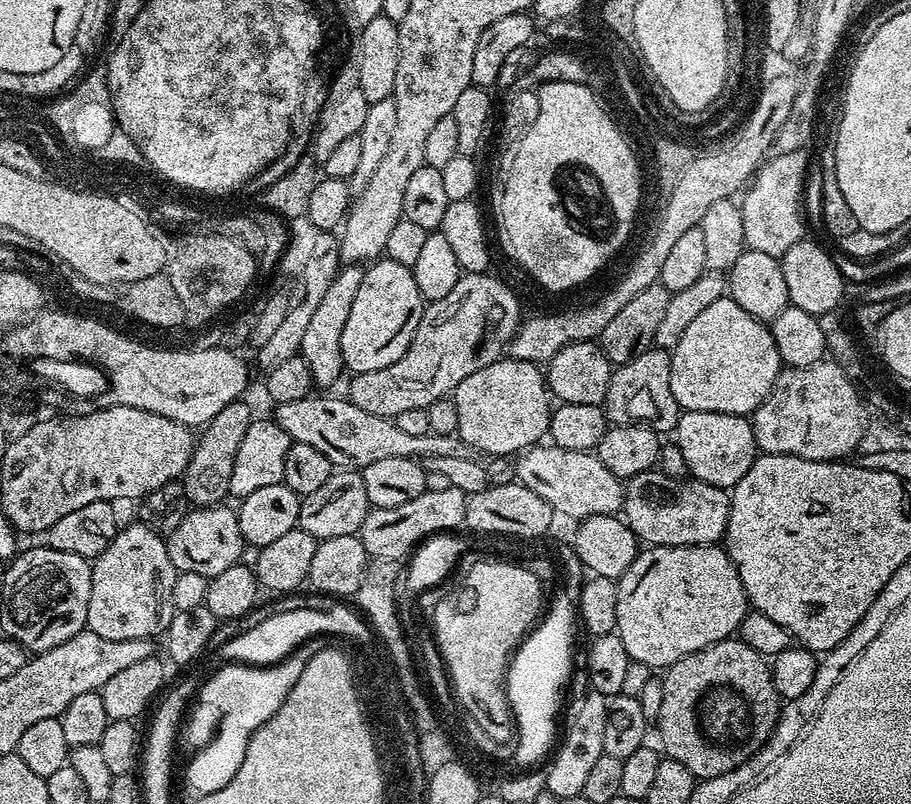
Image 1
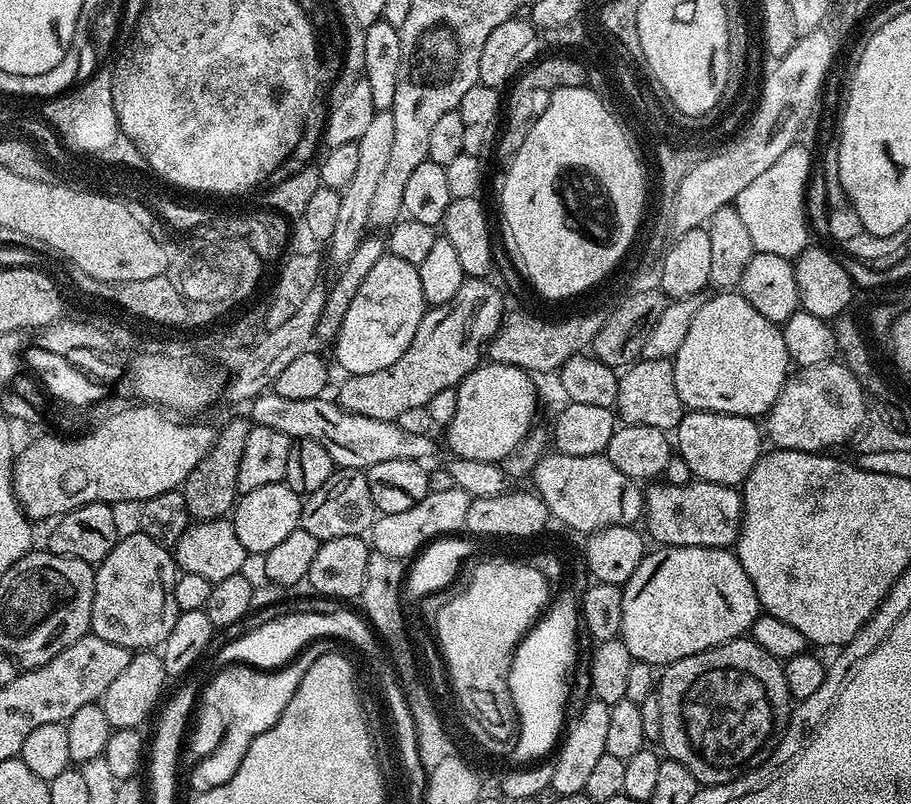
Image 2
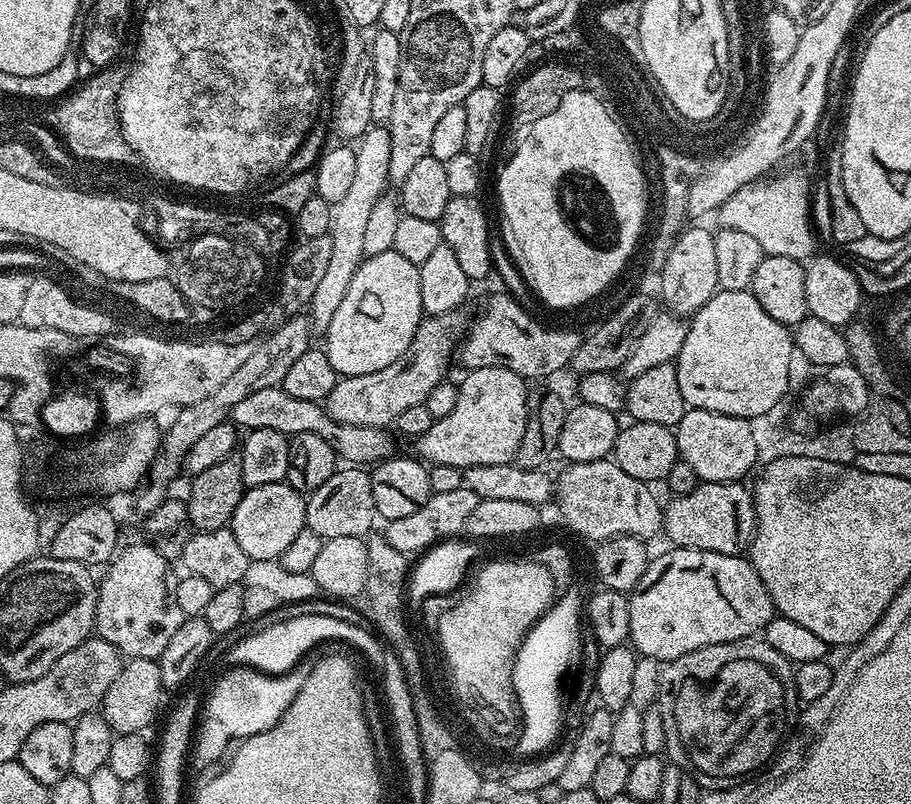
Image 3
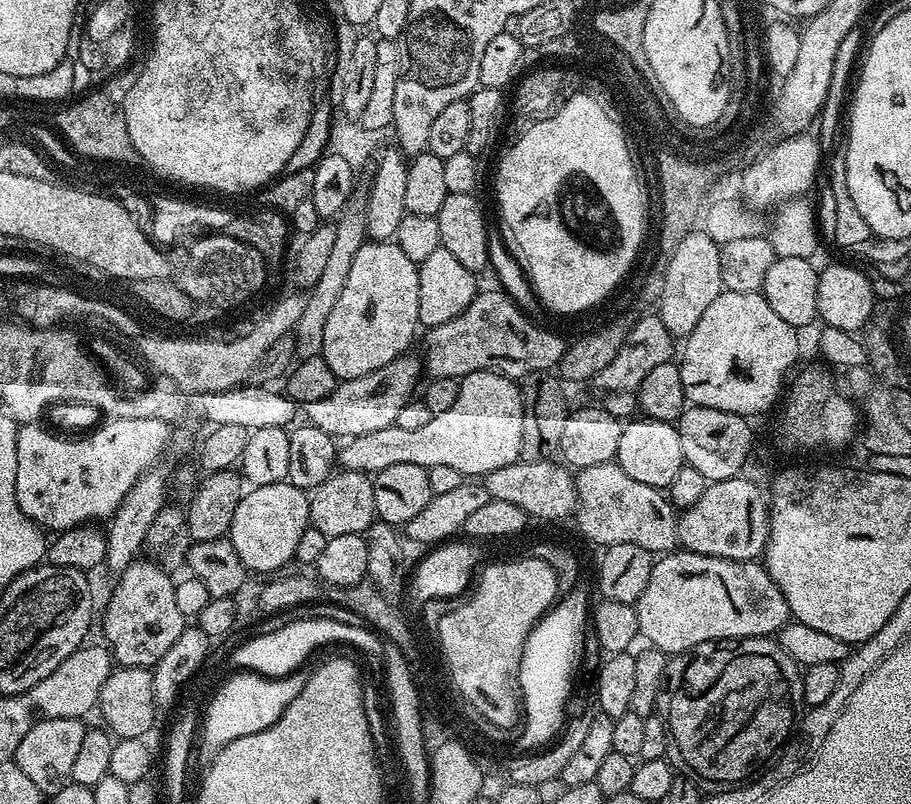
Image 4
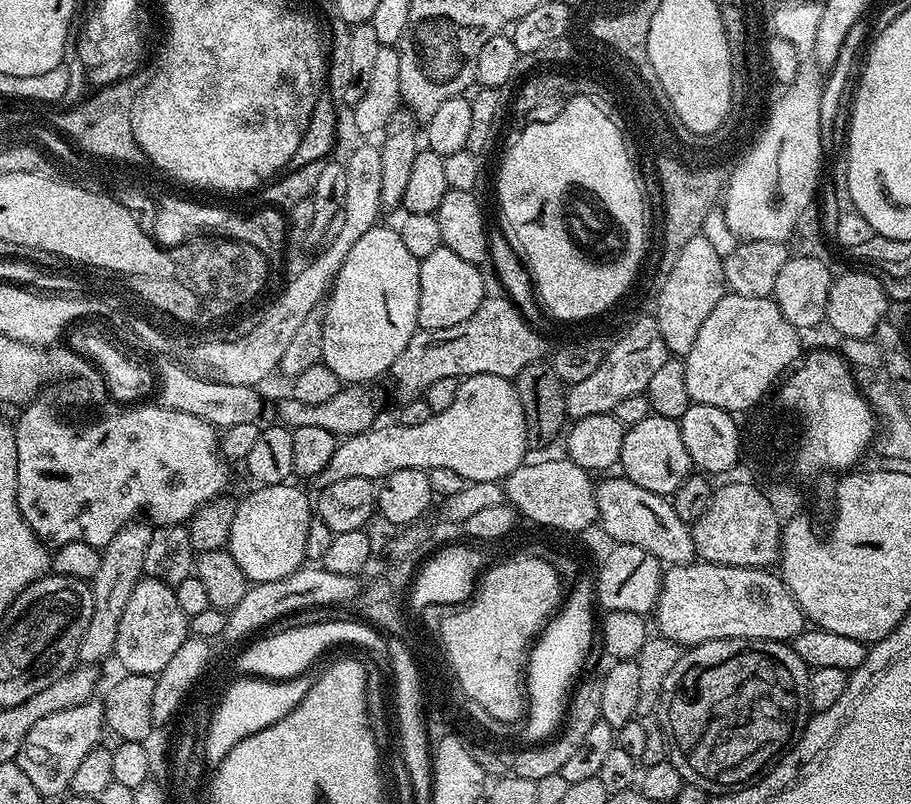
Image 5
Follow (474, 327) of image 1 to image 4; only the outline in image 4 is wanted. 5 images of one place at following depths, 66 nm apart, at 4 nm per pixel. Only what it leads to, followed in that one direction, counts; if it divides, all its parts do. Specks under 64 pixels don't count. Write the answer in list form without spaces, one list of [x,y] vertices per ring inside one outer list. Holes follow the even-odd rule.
[[[412,354],[399,356],[378,370],[370,370],[370,374],[340,380],[336,389],[326,394],[326,398],[303,405],[303,419],[318,426],[318,430],[326,430],[326,434],[333,438],[351,438],[370,434],[374,430],[386,430],[395,425],[402,406],[406,406],[417,395],[416,379],[419,376],[422,376],[421,361],[417,357],[415,360]]]

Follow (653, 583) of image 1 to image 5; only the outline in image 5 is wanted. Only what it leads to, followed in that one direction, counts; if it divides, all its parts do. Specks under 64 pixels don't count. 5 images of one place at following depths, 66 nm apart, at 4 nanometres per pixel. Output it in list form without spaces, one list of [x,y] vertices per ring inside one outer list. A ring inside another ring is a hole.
[[[707,562],[674,564],[661,575],[655,616],[655,631],[681,646],[708,640],[791,642],[806,627],[803,610],[775,571]]]

